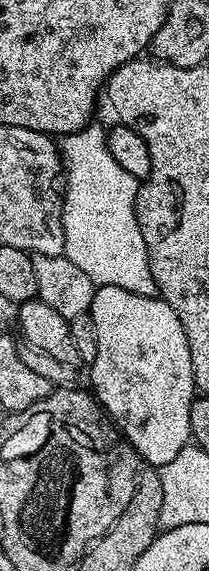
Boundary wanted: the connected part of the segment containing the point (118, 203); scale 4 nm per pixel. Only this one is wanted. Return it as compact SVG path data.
M90 125L60 140L63 175L63 233L65 258L70 259L97 287L115 285L140 295L157 295L147 245L139 229L135 201L139 180L131 177L107 149L106 128Z

